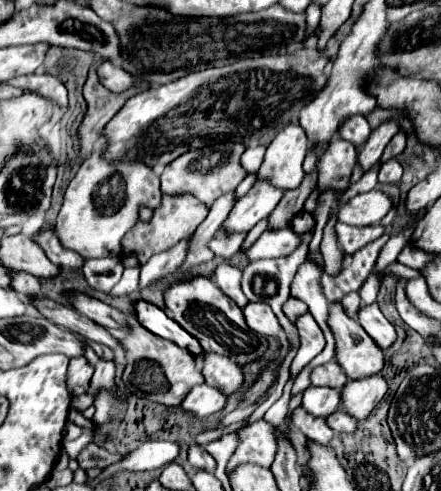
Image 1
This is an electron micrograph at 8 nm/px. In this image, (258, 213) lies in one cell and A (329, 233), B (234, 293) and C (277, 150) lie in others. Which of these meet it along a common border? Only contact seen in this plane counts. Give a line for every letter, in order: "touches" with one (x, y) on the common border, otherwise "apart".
A: apart
B: apart
C: touches (271, 185)

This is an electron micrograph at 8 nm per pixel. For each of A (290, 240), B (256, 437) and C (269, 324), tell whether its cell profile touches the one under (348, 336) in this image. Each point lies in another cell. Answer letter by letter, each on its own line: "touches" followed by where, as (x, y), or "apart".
A: apart
B: apart
C: apart

